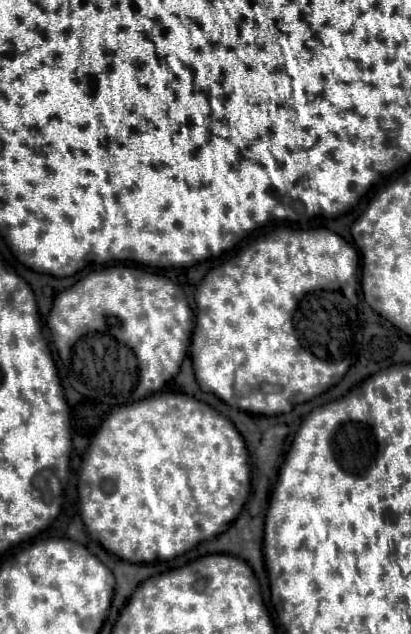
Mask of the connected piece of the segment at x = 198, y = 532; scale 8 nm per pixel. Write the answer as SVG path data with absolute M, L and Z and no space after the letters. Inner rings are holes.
M155 393L105 419L83 458L78 483L83 523L95 541L125 561L159 563L229 529L251 489L249 453L235 425L209 405L183 393ZM105 481L113 483L111 493L103 491Z

